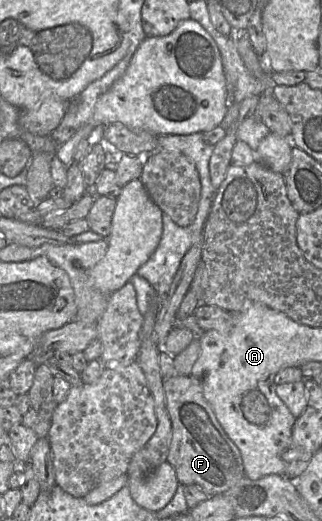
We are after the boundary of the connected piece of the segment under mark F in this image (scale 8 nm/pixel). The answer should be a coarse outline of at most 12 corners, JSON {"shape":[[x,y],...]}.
{"shape":[[164,380],[166,462],[208,497],[245,476],[201,381]]}

